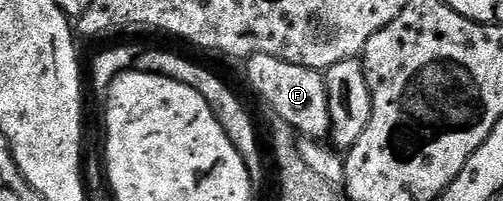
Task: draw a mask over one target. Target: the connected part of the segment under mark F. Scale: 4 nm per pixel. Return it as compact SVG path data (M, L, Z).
M256 54L245 61L246 80L254 87L254 92L266 103L265 107L275 111L281 118L294 127L299 137L310 142L322 142L331 135L330 127L330 95L326 89L326 77L319 69L296 66L292 62L284 62L280 58L272 58L272 54Z

